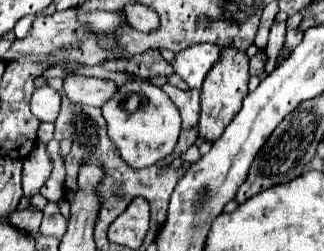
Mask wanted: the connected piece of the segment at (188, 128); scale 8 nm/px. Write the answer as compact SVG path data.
M169 82L163 84L162 89L167 92L167 96L175 102L181 120L183 120L183 128L181 134L197 134L197 122L199 122L199 90L179 90L175 86L171 86Z

